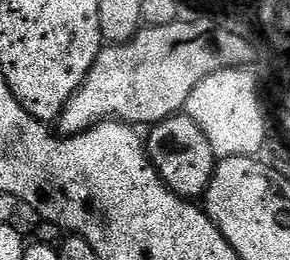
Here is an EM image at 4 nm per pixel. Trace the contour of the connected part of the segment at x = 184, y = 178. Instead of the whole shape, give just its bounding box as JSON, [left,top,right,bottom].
[146,115,218,199]

